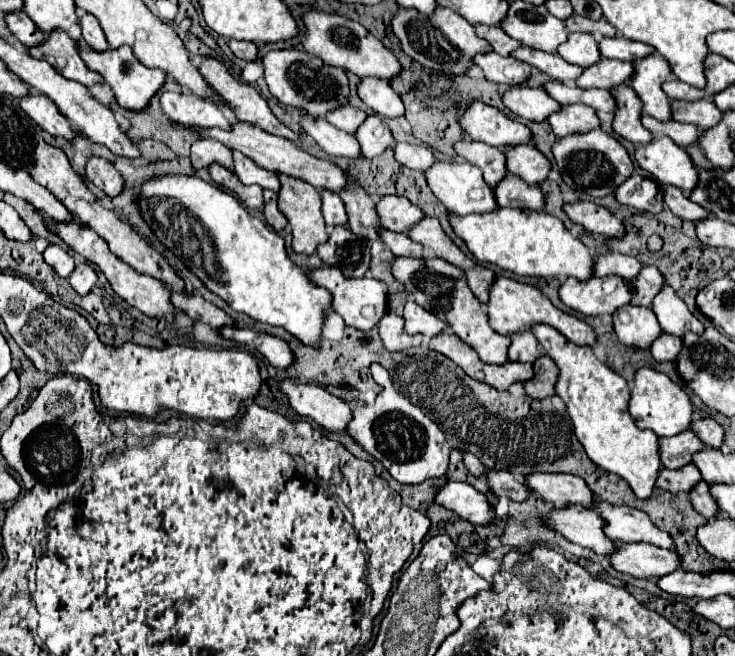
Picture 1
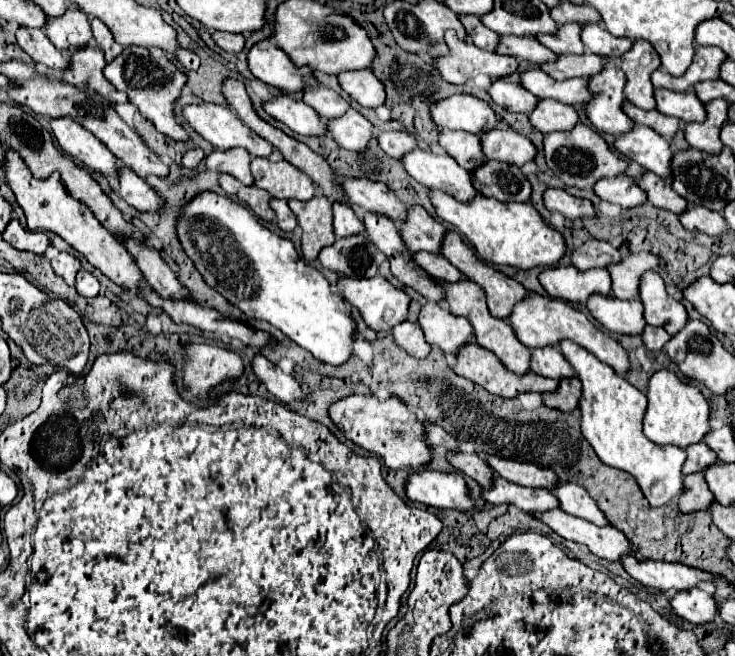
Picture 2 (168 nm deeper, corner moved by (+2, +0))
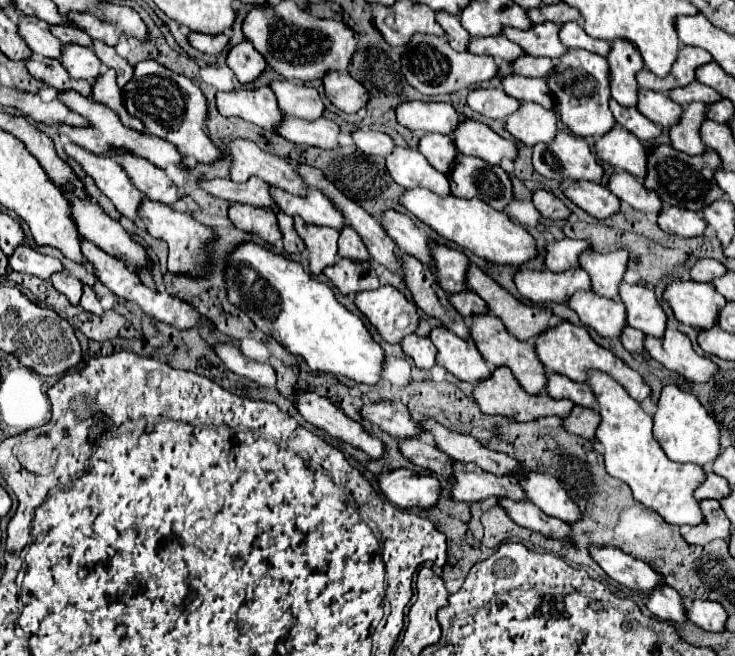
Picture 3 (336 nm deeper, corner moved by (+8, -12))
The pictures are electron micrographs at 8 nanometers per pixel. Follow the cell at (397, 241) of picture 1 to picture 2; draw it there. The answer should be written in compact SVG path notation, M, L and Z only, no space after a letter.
M415 252L413 254L417 264L421 268L425 268L425 272L437 280L443 280L443 282L461 282L461 280L467 280L447 258L443 256L427 256L427 252Z

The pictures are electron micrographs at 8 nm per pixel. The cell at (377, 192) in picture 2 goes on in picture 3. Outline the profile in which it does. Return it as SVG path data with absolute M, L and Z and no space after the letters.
M385 210L379 216L381 226L385 228L387 236L399 246L401 252L415 256L417 260L431 264L431 254L429 254L429 238L423 230L419 230L413 220L397 210Z

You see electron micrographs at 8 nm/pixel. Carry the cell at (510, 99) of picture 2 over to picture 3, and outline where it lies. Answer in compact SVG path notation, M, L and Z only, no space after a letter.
M477 88L469 94L467 104L487 116L487 118L495 118L499 122L505 120L505 116L509 116L513 110L519 108L519 100L507 96L503 90L495 90L495 88Z

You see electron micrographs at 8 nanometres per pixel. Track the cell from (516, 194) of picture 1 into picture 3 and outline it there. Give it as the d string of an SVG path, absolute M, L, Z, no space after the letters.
M457 154L451 172L451 194L459 198L479 198L495 210L505 210L515 198L513 184L501 166L491 166L463 154Z

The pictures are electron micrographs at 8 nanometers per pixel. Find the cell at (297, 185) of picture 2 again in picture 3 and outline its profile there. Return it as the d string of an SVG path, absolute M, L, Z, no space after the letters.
M269 186L273 202L279 210L283 210L289 216L301 216L307 224L317 224L317 226L331 226L331 228L343 228L345 220L343 214L329 202L329 198L315 190L307 188L305 196L293 196L289 192L281 192L279 188Z

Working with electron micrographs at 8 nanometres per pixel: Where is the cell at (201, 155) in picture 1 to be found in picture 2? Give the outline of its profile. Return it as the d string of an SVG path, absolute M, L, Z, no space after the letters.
M237 148L235 152L211 152L207 158L205 158L205 166L209 170L217 170L217 174L231 174L235 176L237 180L241 180L245 186L253 186L255 178L251 174L251 156L247 150L243 148Z

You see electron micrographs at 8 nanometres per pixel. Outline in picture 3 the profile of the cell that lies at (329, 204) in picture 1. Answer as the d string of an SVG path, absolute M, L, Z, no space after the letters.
M351 226L341 228L339 256L341 258L351 258L351 260L369 260L369 252L367 252L365 244L361 242L359 234Z

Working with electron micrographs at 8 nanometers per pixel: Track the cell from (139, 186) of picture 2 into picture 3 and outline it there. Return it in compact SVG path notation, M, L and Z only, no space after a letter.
M141 200L141 208L139 208L139 220L145 224L147 232L153 238L165 240L169 244L169 272L175 274L191 274L191 276L199 276L205 272L205 254L203 248L205 244L213 238L213 230L203 226L201 222L193 220L189 214L183 212L175 212L173 208L169 208L167 204L161 202L153 202L153 200Z

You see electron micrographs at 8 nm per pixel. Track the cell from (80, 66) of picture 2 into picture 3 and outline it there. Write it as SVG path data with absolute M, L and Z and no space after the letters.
M105 68L101 72L101 76L97 76L97 80L93 82L93 96L91 96L91 100L97 100L97 102L105 104L107 108L111 108L121 118L121 122L127 128L145 132L141 120L137 120L137 118L127 114L127 110L123 106L123 100L121 100L121 88L115 82L115 70L113 68Z

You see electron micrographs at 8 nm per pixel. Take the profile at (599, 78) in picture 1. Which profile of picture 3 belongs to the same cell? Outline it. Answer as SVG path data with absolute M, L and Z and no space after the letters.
M521 56L521 60L515 60L515 74L529 76L529 78L547 78L553 70L551 58L535 58L535 56Z

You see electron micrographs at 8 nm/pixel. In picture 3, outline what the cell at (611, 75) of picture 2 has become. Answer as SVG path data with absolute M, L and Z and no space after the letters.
M569 50L565 56L555 60L555 68L547 78L549 88L557 102L557 112L565 126L577 136L593 136L601 138L615 126L613 114L609 110L609 64L605 58L585 52L585 50Z

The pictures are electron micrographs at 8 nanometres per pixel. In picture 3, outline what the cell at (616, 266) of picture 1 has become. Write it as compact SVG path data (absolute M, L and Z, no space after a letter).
M563 238L559 242L551 242L547 244L547 258L545 258L545 266L551 272L565 272L565 270L573 270L579 266L579 256L581 252L587 252L591 248L591 244L587 240L571 240L571 238Z

